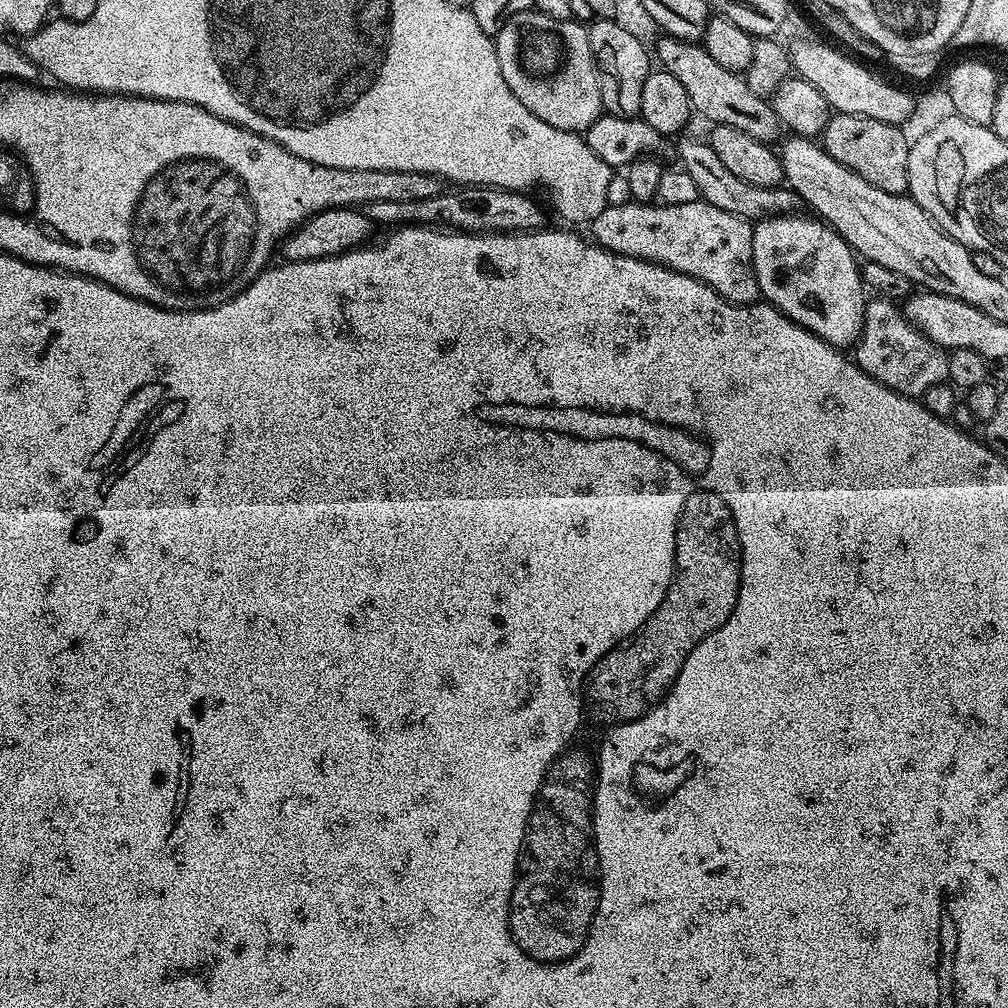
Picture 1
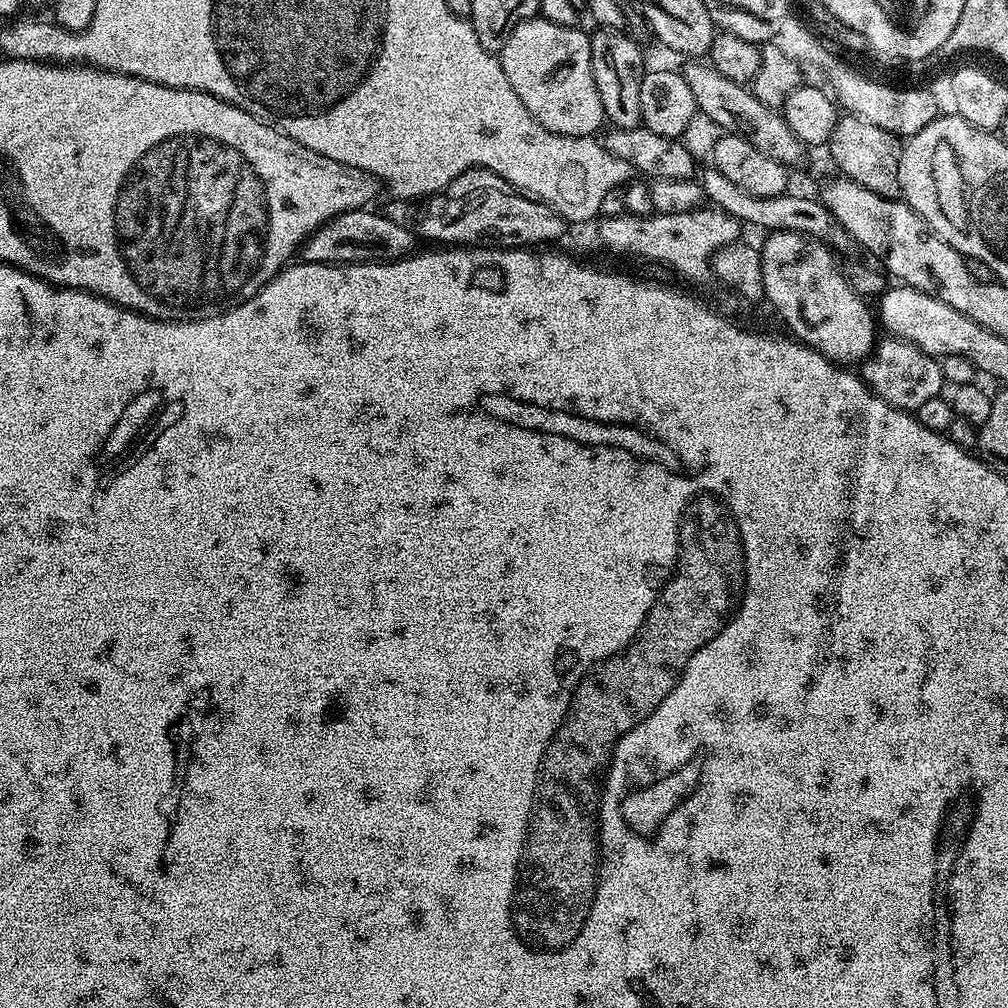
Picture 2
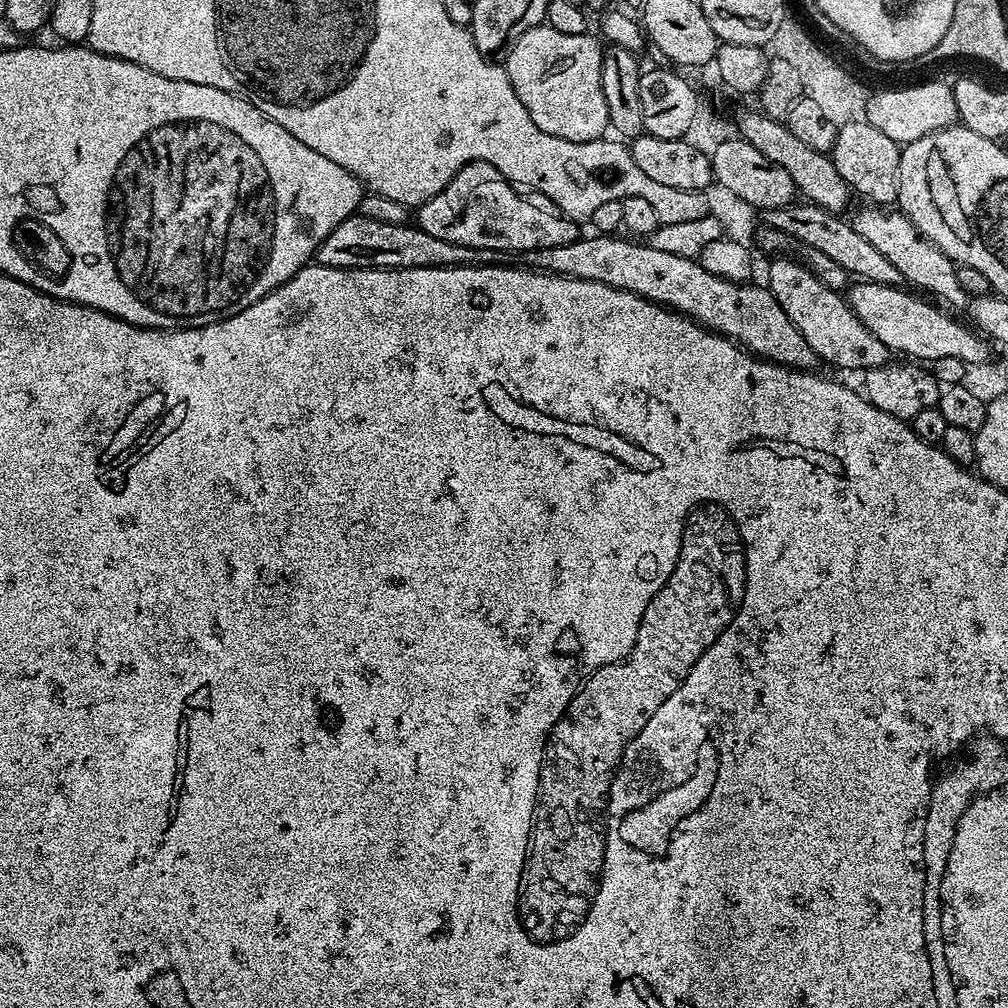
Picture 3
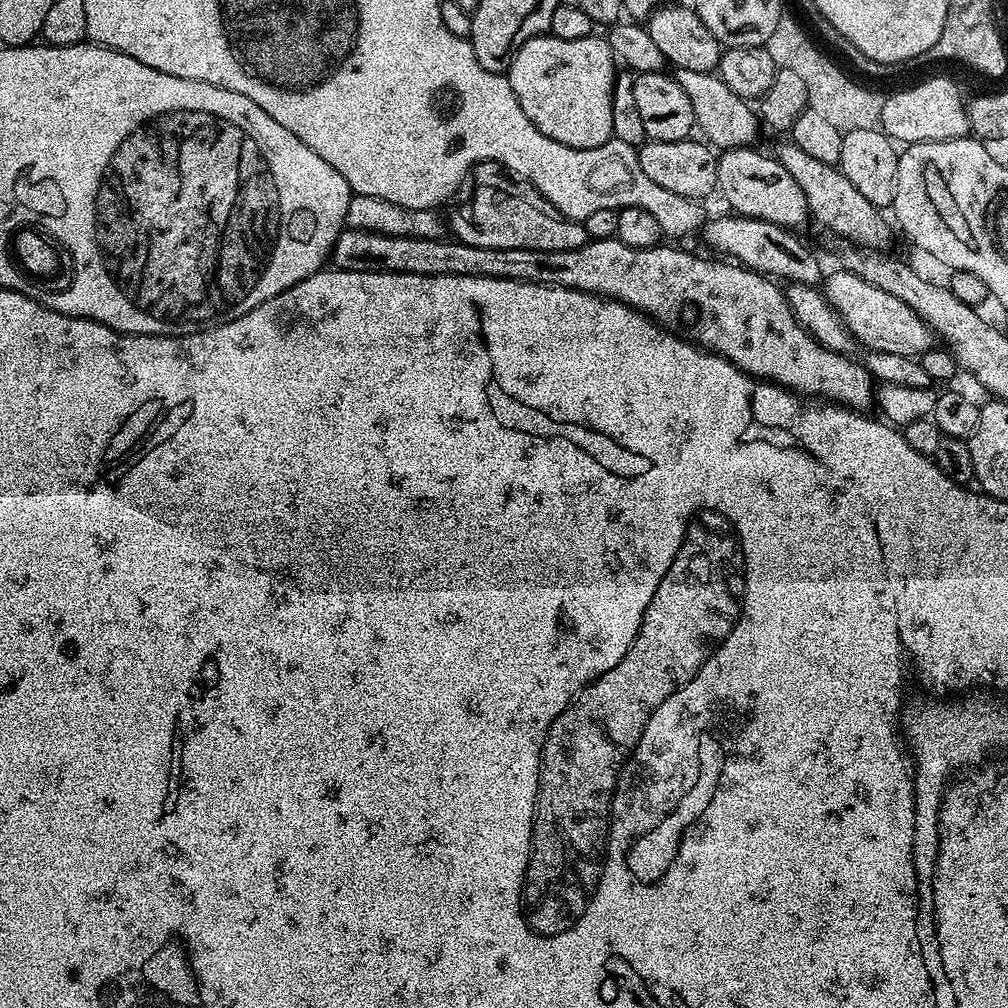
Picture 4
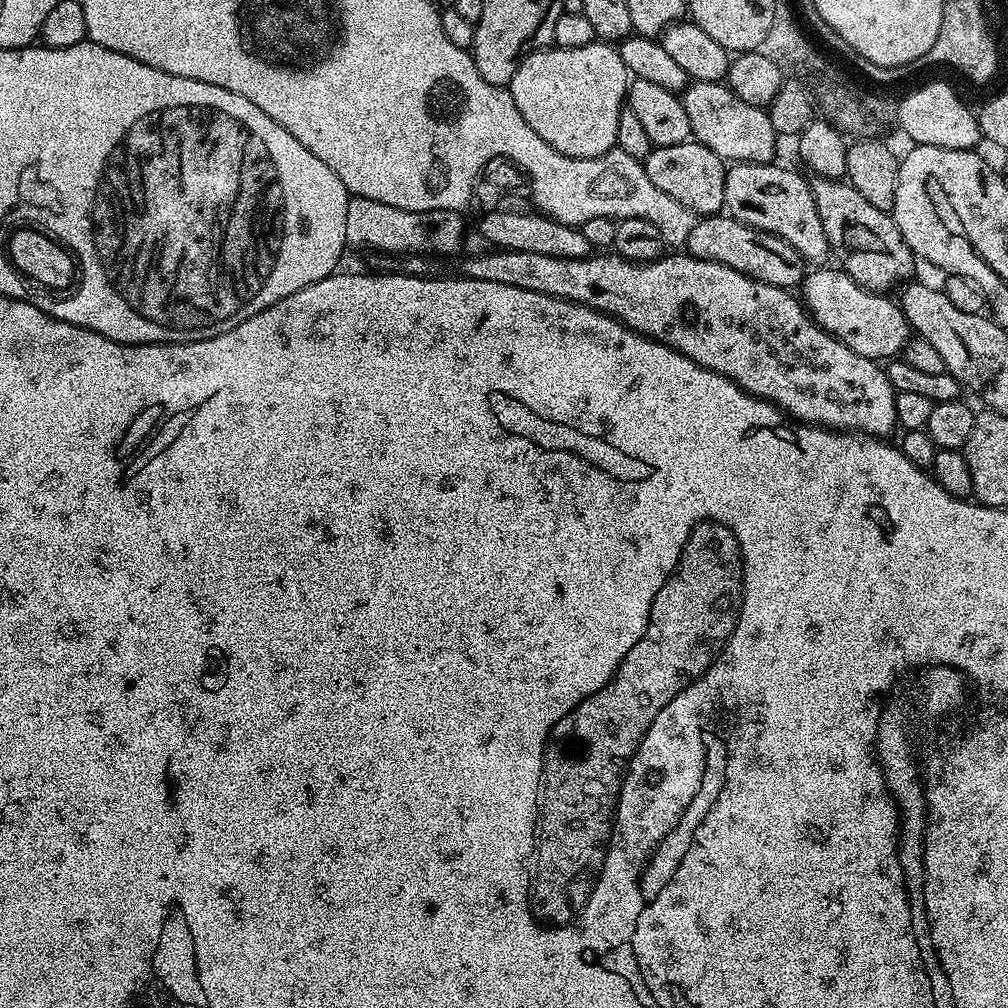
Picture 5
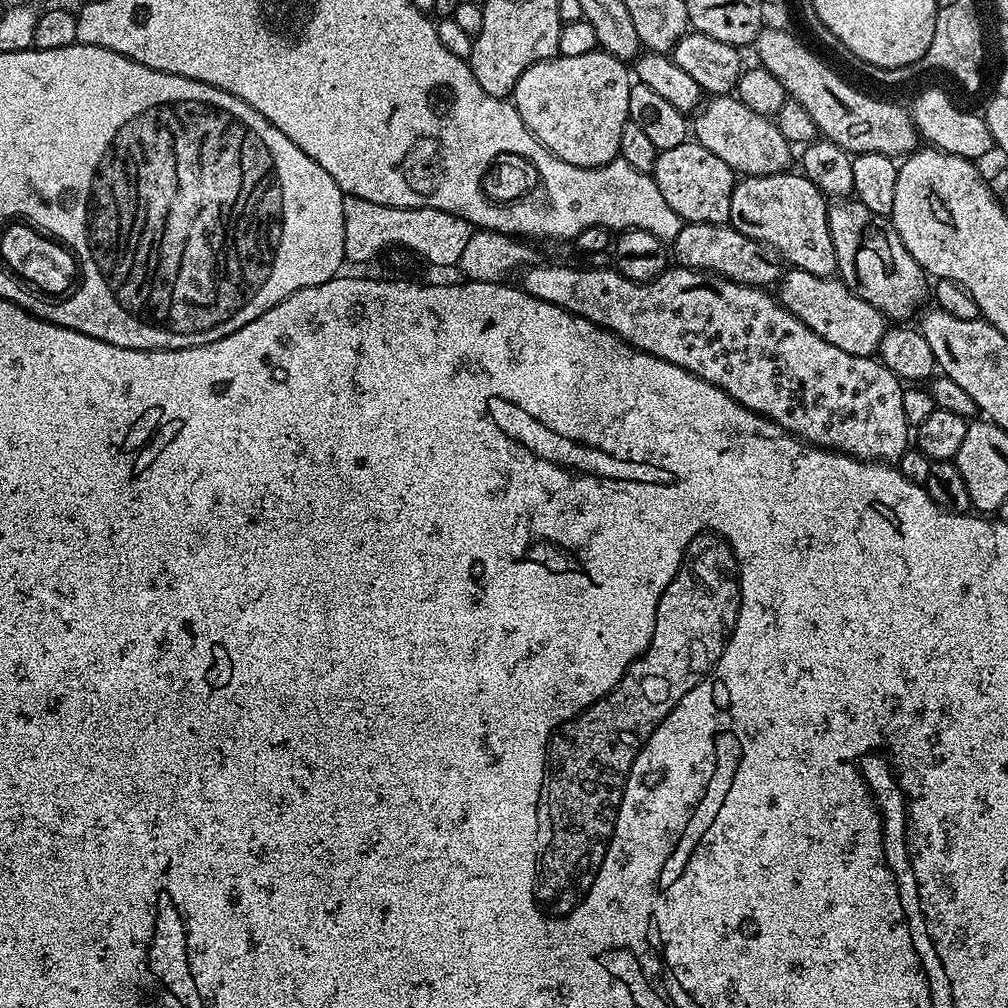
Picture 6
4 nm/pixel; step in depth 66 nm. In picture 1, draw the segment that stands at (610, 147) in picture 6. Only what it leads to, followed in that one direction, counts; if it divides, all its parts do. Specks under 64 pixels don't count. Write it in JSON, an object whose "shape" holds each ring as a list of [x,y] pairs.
{"shape":[[[535,10],[519,12],[504,21],[499,32],[495,33],[494,43],[498,54],[498,66],[502,66],[502,78],[506,78],[506,86],[510,86],[510,94],[530,110],[530,114],[538,114],[542,122],[554,126],[558,130],[585,133],[588,127],[602,114],[604,103],[600,97],[600,79],[596,73],[596,60],[590,50],[588,29],[583,23],[571,20],[550,18],[550,14],[542,14]]]}

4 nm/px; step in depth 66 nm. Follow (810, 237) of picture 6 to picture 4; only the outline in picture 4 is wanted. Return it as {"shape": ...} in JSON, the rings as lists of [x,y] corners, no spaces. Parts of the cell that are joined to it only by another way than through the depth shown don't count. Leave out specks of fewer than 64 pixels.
{"shape":[[[740,147],[725,148],[719,153],[716,165],[718,166],[718,178],[716,186],[719,195],[724,195],[724,200],[729,204],[731,211],[738,216],[748,217],[750,219],[762,219],[766,222],[776,223],[780,227],[796,230],[799,224],[809,223],[810,213],[808,203],[806,202],[806,194],[802,194],[802,190],[798,186],[798,182],[794,182],[790,170],[786,170],[786,166],[782,166],[776,161],[775,155],[764,152],[755,152],[756,148]]]}

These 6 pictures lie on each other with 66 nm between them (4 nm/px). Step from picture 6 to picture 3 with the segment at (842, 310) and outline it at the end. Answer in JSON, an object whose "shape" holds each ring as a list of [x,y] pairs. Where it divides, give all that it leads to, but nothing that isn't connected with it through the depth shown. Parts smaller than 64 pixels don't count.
{"shape":[[[856,282],[846,292],[852,313],[870,334],[874,334],[874,338],[878,338],[878,342],[882,342],[882,346],[888,348],[889,353],[901,352],[904,355],[901,357],[916,362],[931,362],[938,358],[962,358],[964,364],[989,362],[989,341],[983,335],[977,334],[967,323],[959,324],[954,317],[947,316],[943,307],[935,308],[902,289],[890,284]]]}

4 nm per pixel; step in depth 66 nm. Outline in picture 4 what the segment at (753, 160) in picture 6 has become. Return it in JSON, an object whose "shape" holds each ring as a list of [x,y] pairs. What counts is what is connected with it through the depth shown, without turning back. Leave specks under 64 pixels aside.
{"shape":[[[675,69],[675,78],[682,90],[686,91],[690,98],[690,104],[694,109],[696,125],[706,136],[705,141],[713,147],[723,150],[725,148],[749,147],[756,141],[760,131],[760,120],[755,109],[749,101],[734,94],[732,90],[715,73]]]}

